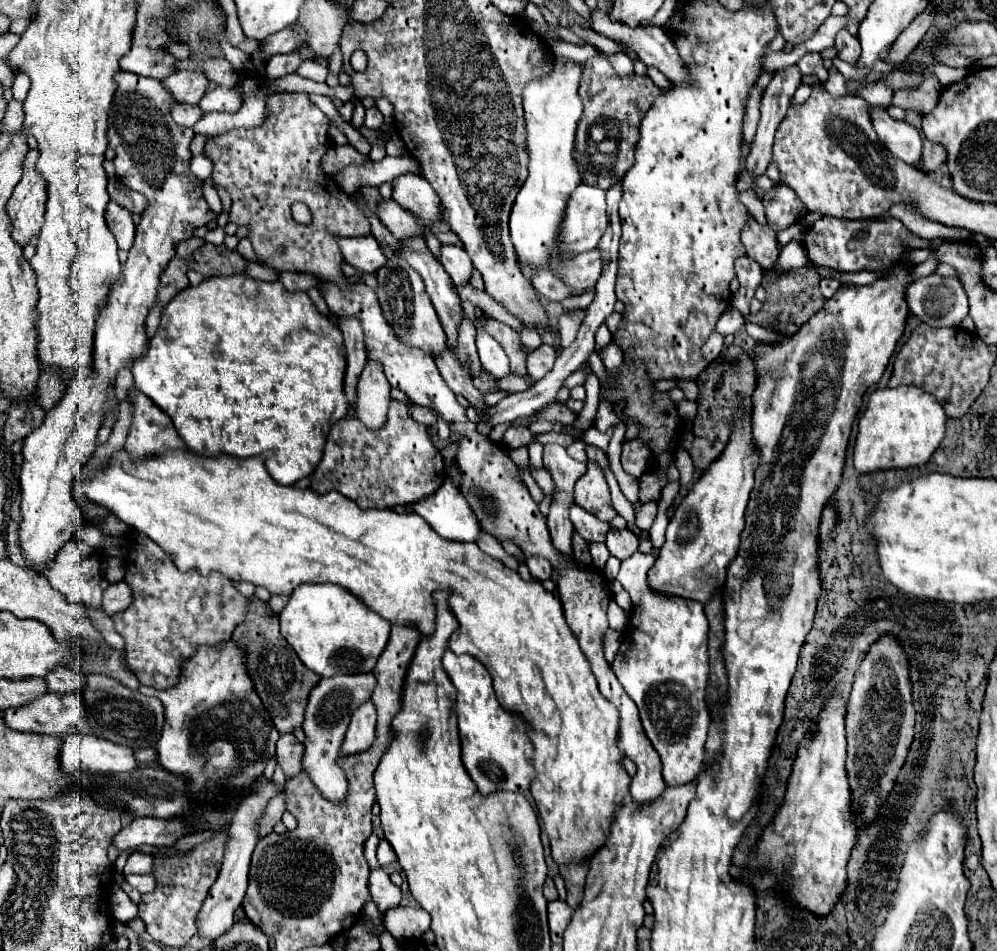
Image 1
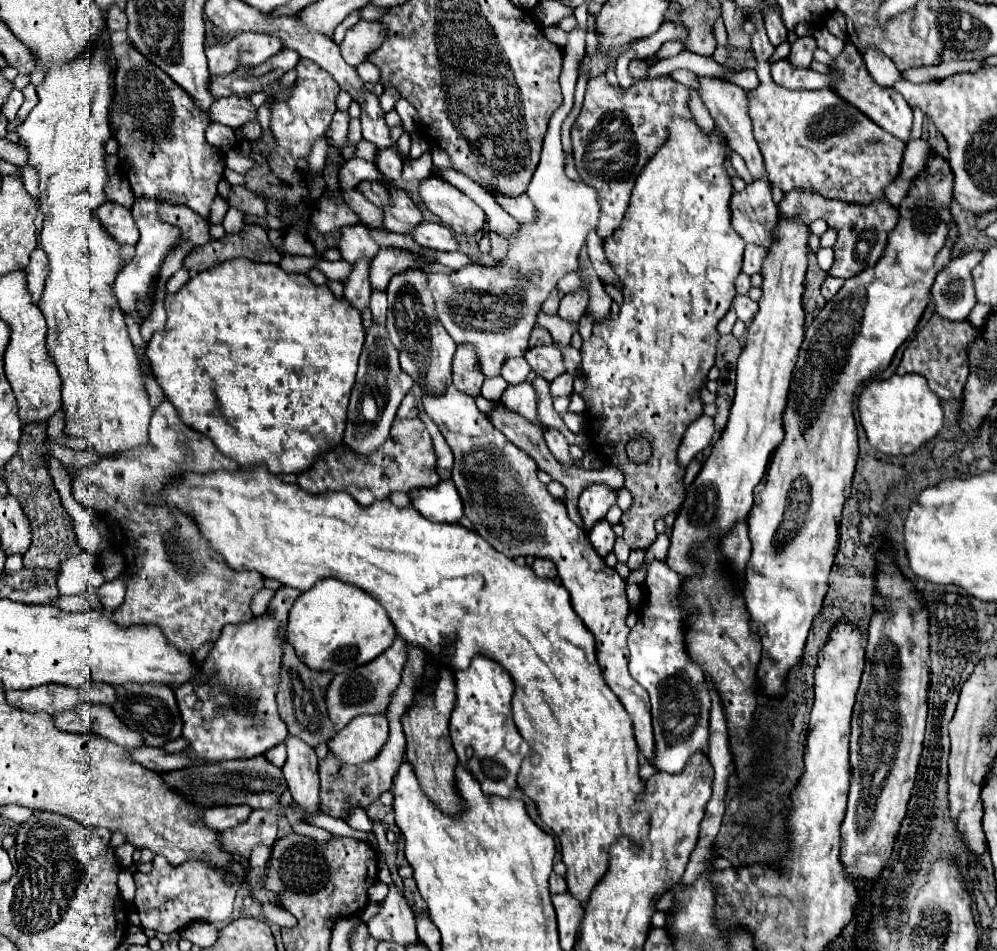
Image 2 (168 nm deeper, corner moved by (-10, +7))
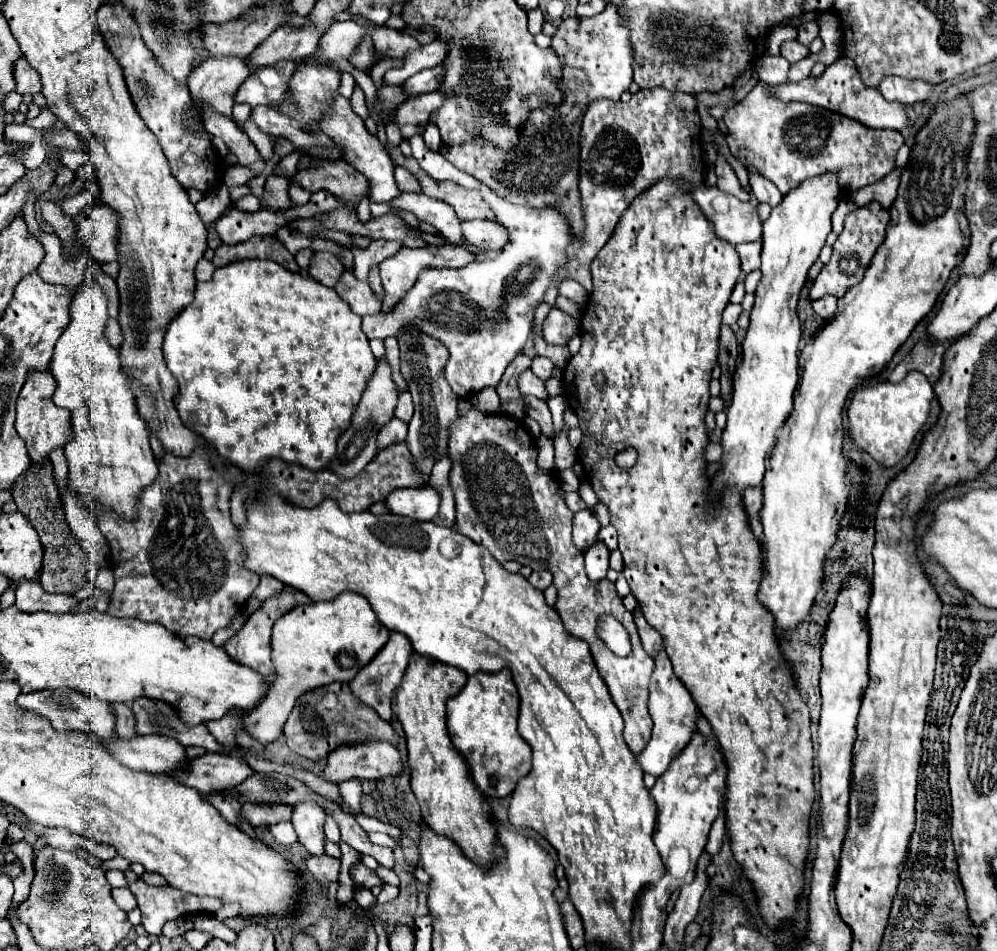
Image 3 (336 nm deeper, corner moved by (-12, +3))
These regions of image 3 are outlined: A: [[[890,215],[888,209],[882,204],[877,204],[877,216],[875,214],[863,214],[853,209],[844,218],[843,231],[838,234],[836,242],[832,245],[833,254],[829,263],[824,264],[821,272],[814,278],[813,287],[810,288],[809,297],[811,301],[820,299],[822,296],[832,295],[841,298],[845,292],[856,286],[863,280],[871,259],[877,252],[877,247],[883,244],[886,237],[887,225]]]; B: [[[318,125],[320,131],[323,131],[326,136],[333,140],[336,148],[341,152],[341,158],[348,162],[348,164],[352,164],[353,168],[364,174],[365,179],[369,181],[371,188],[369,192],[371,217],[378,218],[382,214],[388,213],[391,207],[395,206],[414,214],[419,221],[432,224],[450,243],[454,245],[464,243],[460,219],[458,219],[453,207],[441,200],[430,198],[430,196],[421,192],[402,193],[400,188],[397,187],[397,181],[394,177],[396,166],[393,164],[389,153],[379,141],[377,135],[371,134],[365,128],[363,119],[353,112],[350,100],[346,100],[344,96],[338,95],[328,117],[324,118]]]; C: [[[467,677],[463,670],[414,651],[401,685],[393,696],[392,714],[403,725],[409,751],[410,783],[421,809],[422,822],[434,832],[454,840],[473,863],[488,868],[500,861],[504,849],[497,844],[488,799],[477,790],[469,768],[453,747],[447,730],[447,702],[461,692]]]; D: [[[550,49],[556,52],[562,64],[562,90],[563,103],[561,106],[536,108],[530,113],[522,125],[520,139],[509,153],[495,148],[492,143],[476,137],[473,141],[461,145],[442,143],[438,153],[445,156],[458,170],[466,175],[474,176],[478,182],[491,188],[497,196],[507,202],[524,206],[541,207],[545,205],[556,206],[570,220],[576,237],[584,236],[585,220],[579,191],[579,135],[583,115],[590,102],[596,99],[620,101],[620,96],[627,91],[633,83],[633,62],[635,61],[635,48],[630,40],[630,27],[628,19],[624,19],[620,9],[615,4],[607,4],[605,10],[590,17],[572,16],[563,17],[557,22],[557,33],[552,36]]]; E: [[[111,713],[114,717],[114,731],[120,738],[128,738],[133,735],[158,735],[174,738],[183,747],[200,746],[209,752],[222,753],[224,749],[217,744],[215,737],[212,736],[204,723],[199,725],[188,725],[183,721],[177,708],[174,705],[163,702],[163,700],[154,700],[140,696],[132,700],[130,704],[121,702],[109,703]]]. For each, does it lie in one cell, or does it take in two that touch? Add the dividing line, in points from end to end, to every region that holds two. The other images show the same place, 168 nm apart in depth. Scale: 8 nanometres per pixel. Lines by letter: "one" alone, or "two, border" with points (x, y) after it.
A: one
B: two, border (401, 193), (391, 202), (371, 203)
C: one
D: one
E: two, border (129, 704), (134, 715), (133, 729), (136, 734)

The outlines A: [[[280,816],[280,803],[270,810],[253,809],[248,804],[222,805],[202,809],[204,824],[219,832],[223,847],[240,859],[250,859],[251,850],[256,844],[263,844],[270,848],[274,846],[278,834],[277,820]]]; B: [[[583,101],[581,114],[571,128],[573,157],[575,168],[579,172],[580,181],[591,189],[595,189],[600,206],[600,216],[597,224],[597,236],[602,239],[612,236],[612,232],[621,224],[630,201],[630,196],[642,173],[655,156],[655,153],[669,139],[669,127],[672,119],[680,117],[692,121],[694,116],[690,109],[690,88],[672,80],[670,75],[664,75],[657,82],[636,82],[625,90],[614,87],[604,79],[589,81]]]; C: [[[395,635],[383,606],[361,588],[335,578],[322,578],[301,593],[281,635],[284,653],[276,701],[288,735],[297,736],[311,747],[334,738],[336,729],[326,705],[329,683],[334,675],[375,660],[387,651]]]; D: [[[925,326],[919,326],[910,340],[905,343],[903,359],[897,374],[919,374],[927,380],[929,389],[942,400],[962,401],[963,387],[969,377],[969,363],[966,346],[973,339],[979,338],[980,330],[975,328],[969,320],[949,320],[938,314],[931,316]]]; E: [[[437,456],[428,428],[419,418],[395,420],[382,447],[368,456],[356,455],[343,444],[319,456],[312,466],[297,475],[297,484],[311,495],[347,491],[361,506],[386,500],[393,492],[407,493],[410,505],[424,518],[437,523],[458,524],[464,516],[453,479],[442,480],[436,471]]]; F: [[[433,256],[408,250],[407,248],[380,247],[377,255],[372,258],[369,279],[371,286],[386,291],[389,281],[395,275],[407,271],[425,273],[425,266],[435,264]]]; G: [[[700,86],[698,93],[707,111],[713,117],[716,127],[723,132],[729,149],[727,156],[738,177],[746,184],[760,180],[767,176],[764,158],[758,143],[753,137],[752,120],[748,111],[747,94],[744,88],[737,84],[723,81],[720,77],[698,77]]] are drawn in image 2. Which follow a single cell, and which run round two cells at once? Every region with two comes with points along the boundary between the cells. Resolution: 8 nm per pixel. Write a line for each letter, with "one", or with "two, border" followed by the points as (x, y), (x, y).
A: two, border (254, 809), (244, 821), (228, 827), (220, 833)
B: one
C: two, border (285, 632), (286, 642), (306, 667), (318, 671), (328, 670), (334, 674)
D: one
E: two, border (440, 481), (429, 487), (411, 489), (408, 493)
F: one
G: two, border (729, 150), (734, 151), (744, 161), (744, 165), (753, 181)

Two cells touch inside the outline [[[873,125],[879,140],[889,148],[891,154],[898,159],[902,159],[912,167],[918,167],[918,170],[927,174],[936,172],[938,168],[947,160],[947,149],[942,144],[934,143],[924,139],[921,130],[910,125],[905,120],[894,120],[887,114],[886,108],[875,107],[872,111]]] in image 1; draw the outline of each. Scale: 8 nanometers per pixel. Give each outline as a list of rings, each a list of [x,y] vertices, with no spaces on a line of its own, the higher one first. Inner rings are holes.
[[[875,107],[872,111],[873,125],[879,140],[889,148],[891,154],[895,155],[898,159],[902,159],[912,167],[921,166],[924,164],[924,156],[922,156],[924,137],[921,136],[921,130],[910,125],[905,120],[894,120],[887,114],[886,108]]]
[[[924,139],[922,156],[924,156],[924,164],[921,164],[918,170],[931,174],[946,163],[947,149],[942,144]]]

